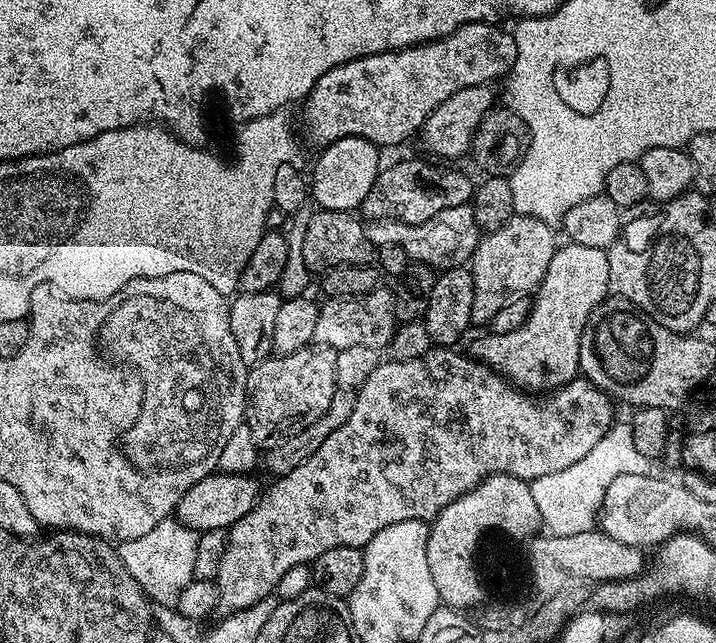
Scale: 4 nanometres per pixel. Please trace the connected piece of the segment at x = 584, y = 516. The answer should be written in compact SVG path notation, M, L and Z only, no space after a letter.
M613 423L598 445L573 466L531 481L531 494L538 507L541 523L554 536L569 537L593 529L610 482L621 474L648 474L651 459L635 449L631 423Z

